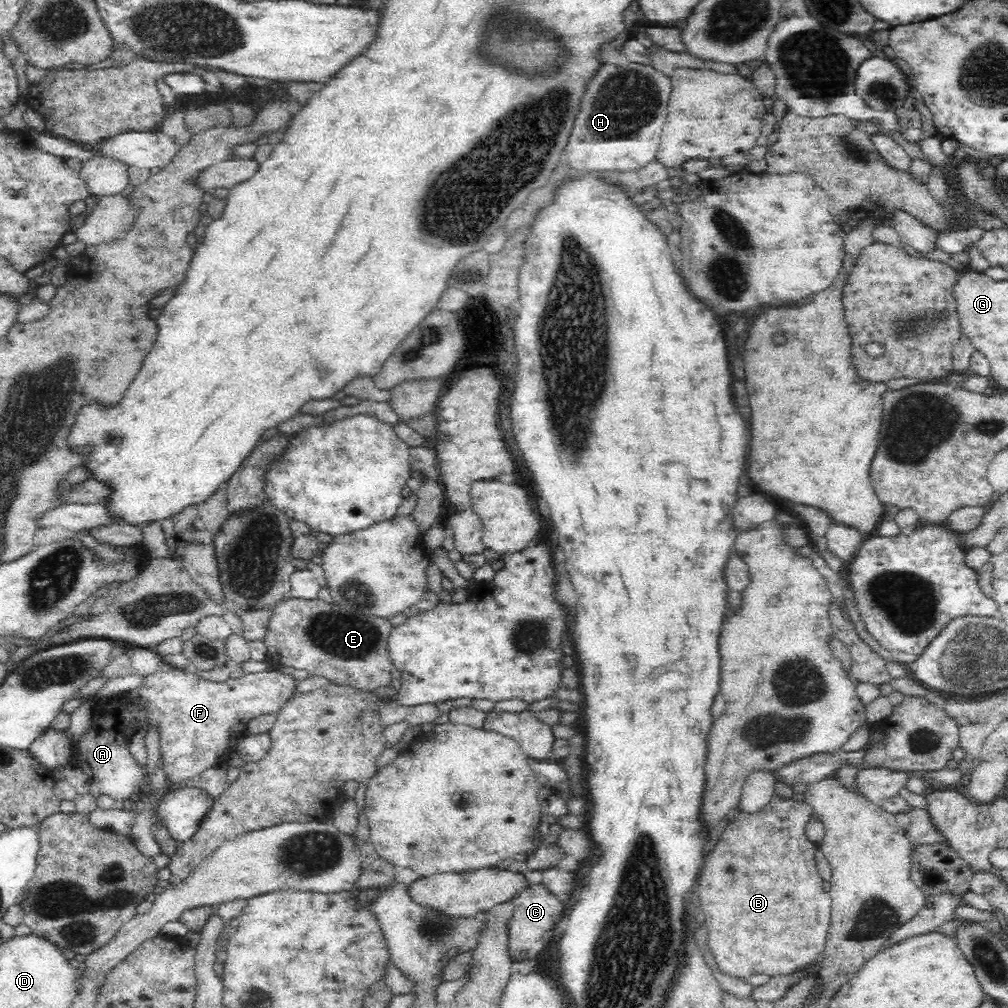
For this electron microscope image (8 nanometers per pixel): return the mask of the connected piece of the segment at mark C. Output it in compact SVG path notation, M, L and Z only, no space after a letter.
M542 883L528 886L512 902L515 908L509 922L509 956L514 963L532 960L554 939L554 928L563 916L564 903Z

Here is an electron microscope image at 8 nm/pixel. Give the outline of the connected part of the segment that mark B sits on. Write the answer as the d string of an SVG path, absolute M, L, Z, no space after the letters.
M774 792L768 804L756 812L748 813L748 811L739 810L738 814L726 824L724 832L718 836L716 844L705 857L699 885L696 886L696 894L700 898L706 930L708 930L708 948L712 951L722 974L742 979L748 979L754 974L764 974L769 977L792 974L822 957L831 924L831 898L829 892L824 892L824 882L818 876L818 868L816 868L816 852L818 852L819 845L806 836L806 824L810 822L812 813L812 807L806 801L798 802L792 797L782 797Z

